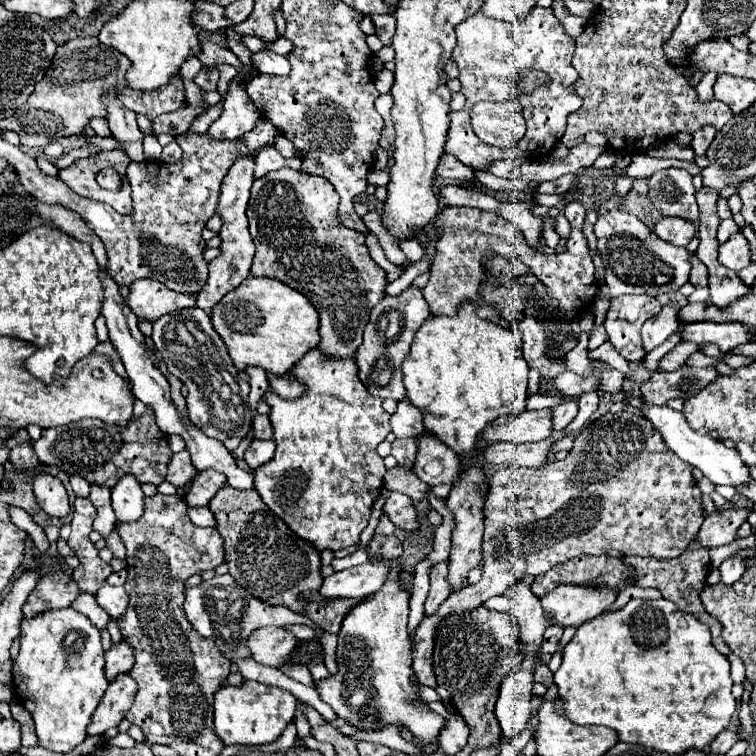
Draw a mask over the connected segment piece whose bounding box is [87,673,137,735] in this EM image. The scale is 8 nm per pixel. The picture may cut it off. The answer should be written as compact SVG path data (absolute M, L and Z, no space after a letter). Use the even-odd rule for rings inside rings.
M117 675L117 679L109 683L105 695L101 697L101 703L87 727L87 735L103 735L107 729L117 727L125 711L131 707L135 693L137 683L131 679L131 675Z

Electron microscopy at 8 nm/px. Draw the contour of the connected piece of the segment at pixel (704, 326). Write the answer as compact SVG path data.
M701 321L701 323L687 323L681 331L683 341L697 343L699 347L705 343L713 343L719 347L719 351L727 353L733 347L753 341L753 337L747 333L747 327L741 323L713 323L713 321Z

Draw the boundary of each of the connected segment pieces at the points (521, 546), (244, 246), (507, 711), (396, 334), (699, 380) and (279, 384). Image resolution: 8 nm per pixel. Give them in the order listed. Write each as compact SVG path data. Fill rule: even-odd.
M625 411L623 413L607 413L607 415L599 417L597 421L593 421L587 429L581 431L581 435L575 437L573 449L567 455L567 459L555 461L555 463L549 463L549 465L543 465L543 467L537 467L537 469L503 467L503 469L497 469L489 477L489 493L487 493L487 499L485 499L485 539L483 539L483 567L485 567L485 573L483 573L483 577L477 585L465 587L457 593L451 593L449 599L439 607L439 611L433 617L423 617L423 621L415 629L413 673L415 673L415 677L419 679L421 685L427 685L427 687L433 687L433 689L437 687L435 673L433 673L433 643L435 643L435 631L437 631L439 623L443 619L447 619L447 615L451 615L451 613L473 611L473 609L481 607L489 597L505 593L505 589L511 587L515 581L519 581L527 571L533 573L533 575L539 575L539 573L545 573L547 569L551 569L553 565L569 561L577 555L603 555L605 553L605 555L611 555L611 557L663 557L663 559L673 559L673 557L679 557L687 549L689 541L693 539L693 535L697 535L697 531L699 531L699 527L705 519L703 509L701 509L701 489L699 489L697 481L693 479L693 467L689 467L689 463L677 459L677 455L673 455L673 451L669 451L669 447L665 447L665 441L661 439L661 433L651 425L653 423L649 423L645 417L639 417L639 415L633 415L633 413L625 413Z
M247 155L245 159L237 159L237 163L233 163L233 167L229 169L221 185L221 197L217 203L217 215L223 219L223 227L219 231L221 255L209 261L209 279L205 281L205 287L201 289L197 297L197 307L201 307L207 315L211 315L213 305L219 303L223 295L227 295L229 291L233 291L247 279L249 269L251 269L255 245L249 235L249 223L247 223L245 211L247 211L247 201L249 201L249 189L253 185L253 169L255 169L255 159L251 155Z
M523 659L519 673L509 673L499 685L499 699L495 715L505 739L513 739L525 729L531 715L531 687L533 687L533 659Z
M409 285L409 289L405 289L397 297L385 295L381 303L377 303L377 307L371 311L371 321L363 333L363 343L355 353L361 381L371 395L381 397L381 399L391 397L395 401L405 399L405 387L401 381L403 377L401 363L409 355L409 347L415 333L419 331L419 327L429 315L431 315L429 305L425 303L425 297L417 285ZM381 321L385 321L385 325Z
M683 365L679 371L673 373L657 371L649 381L641 385L641 397L653 405L667 405L667 401L675 397L691 399L693 395L697 395L699 387L709 385L715 377L717 371L713 367L697 369Z
M269 373L269 385L271 385L271 389L273 389L277 395L281 395L281 397L285 397L285 399L299 397L299 395L305 391L305 387L303 387L301 383L289 379L287 375L277 377L277 375L271 375L271 373Z

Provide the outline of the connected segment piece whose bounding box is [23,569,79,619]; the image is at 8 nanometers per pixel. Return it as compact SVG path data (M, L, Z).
M51 571L45 573L37 587L31 591L31 595L27 597L25 605L23 605L23 615L27 619L51 611L51 609L63 609L69 607L71 601L77 597L79 587L73 581L73 577L65 571Z

